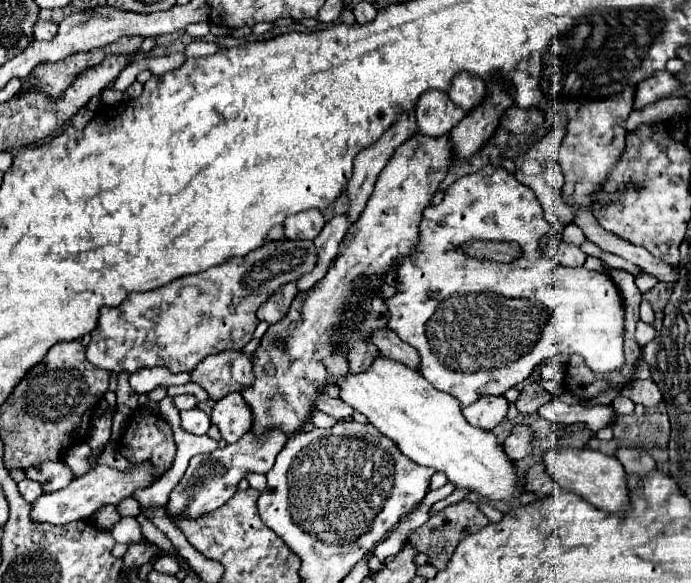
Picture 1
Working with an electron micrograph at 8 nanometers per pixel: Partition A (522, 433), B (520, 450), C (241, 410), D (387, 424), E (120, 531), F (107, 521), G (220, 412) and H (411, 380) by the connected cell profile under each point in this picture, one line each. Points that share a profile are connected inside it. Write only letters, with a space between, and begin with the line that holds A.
A B
C G
D H
E
F

